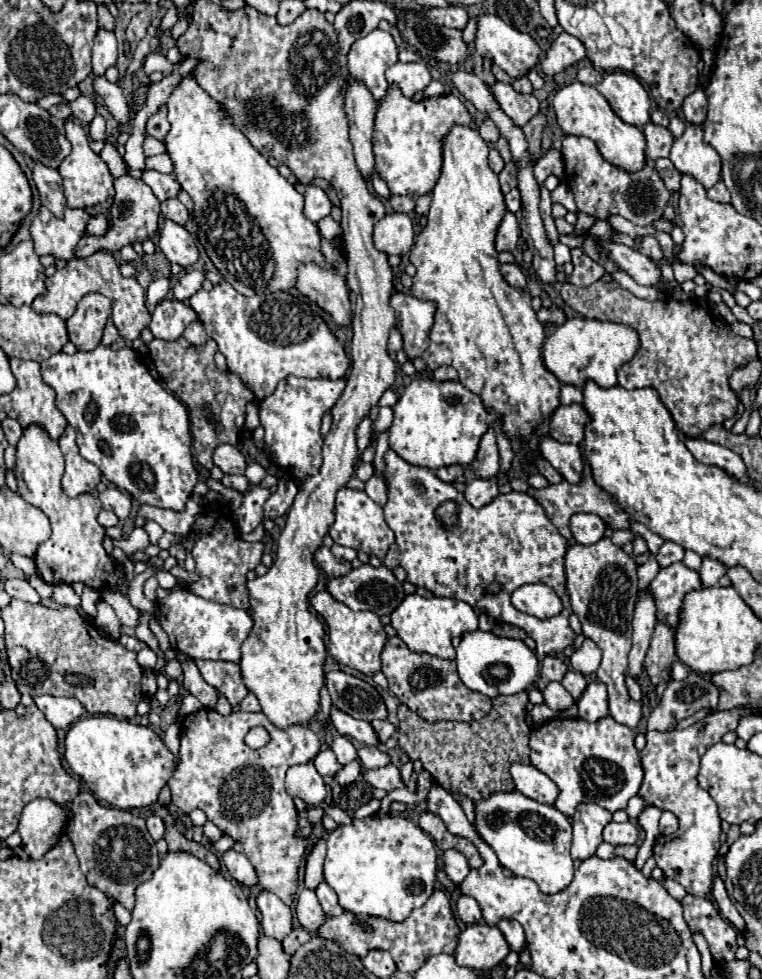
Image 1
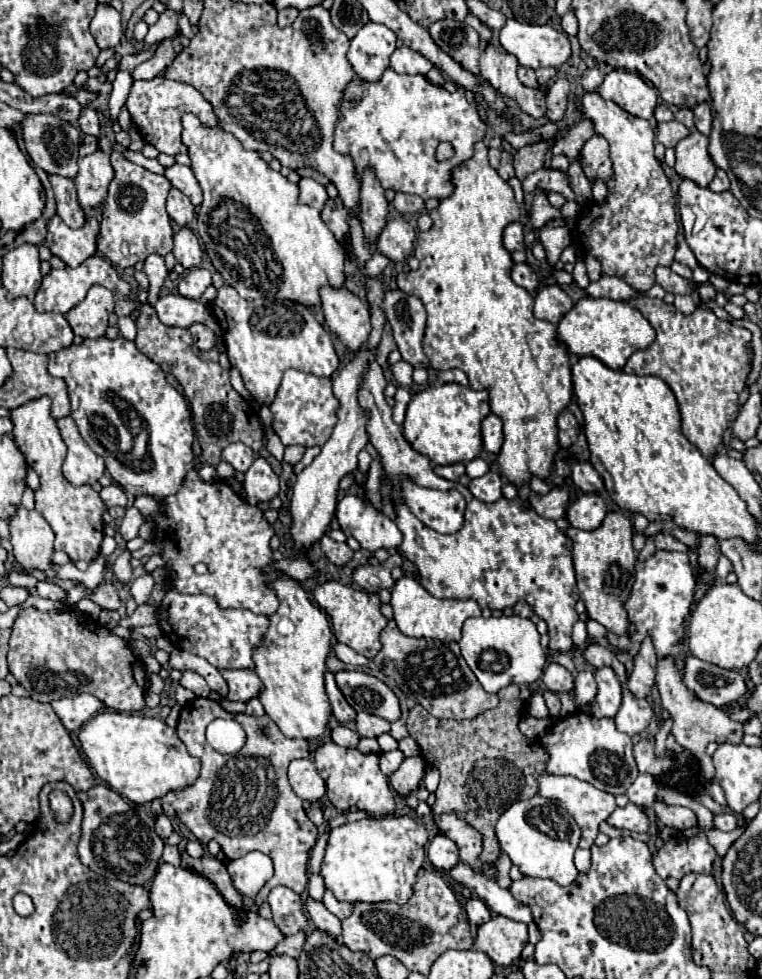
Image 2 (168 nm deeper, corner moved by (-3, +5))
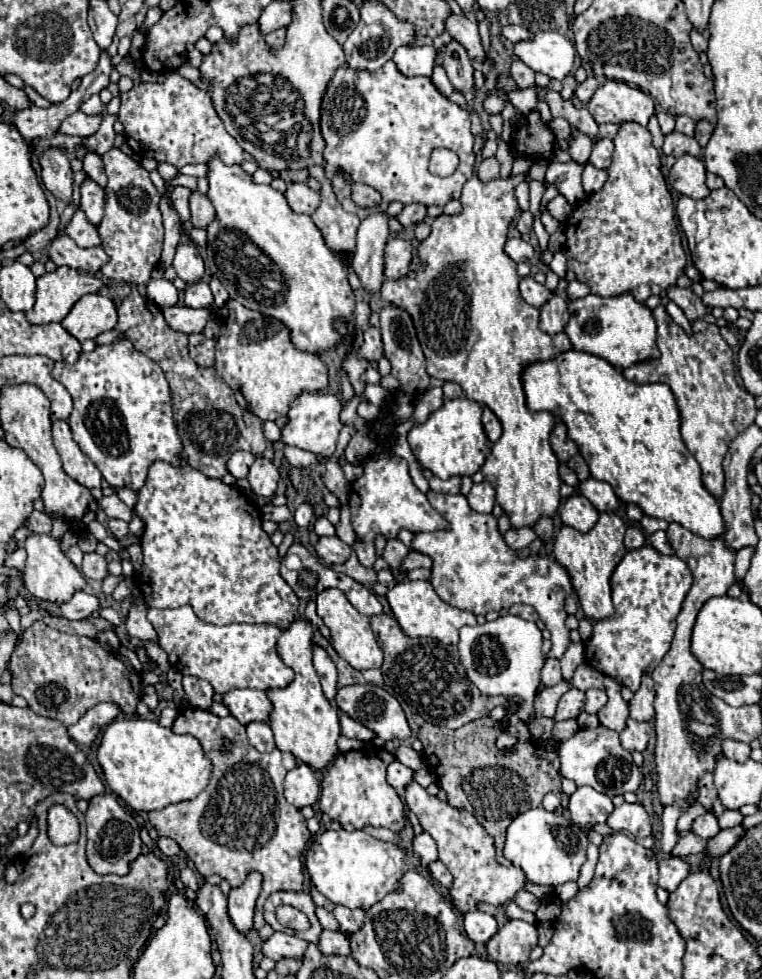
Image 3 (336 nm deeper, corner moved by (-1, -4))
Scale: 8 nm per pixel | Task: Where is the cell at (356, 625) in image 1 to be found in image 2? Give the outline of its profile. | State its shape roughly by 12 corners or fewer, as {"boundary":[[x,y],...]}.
{"boundary":[[325,582],[313,598],[339,642],[369,660],[387,626],[377,594]]}

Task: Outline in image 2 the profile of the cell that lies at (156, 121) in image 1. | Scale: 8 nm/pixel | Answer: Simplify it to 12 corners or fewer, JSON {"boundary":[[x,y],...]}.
{"boundary":[[133,82],[127,110],[145,142],[187,152],[181,114],[217,126],[211,104],[189,84]]}

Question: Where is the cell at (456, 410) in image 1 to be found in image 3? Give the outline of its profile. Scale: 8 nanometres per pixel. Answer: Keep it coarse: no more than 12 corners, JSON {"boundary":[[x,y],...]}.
{"boundary":[[447,399],[409,431],[439,479],[473,475],[491,443],[481,405]]}

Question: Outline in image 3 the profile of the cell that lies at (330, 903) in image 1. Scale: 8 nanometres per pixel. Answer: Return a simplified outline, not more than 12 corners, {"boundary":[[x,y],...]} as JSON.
{"boundary":[[337,905],[333,913],[341,931],[351,935],[361,929],[365,909],[345,909]]}

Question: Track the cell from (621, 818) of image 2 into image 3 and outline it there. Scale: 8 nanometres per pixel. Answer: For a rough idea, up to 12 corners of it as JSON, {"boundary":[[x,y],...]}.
{"boundary":[[623,803],[607,825],[633,837],[651,835],[651,821],[639,803]]}

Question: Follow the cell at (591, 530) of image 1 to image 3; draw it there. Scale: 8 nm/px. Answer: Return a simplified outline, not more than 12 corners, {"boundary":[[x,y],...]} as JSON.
{"boundary":[[571,495],[559,509],[565,525],[587,533],[597,523],[597,509]]}

